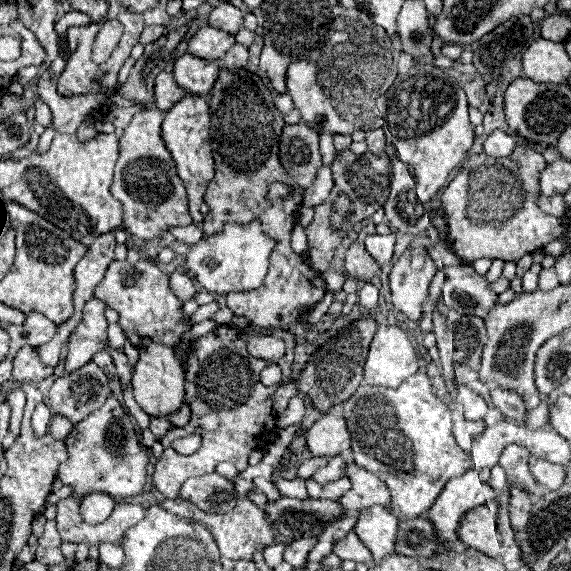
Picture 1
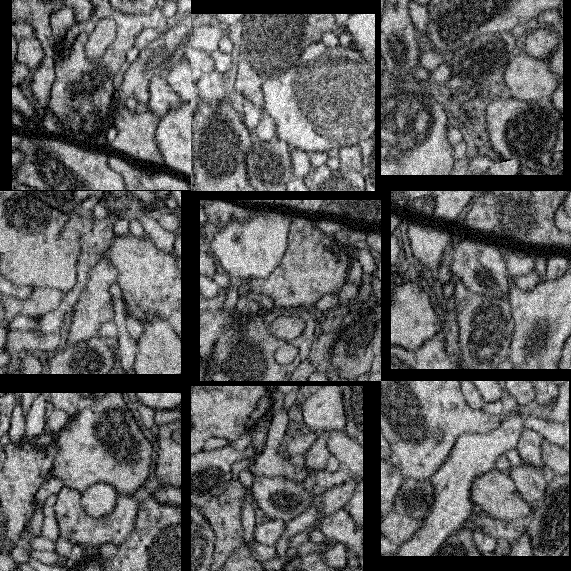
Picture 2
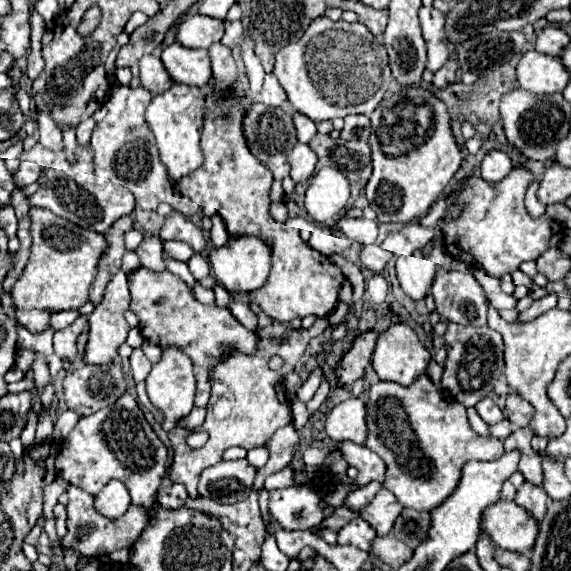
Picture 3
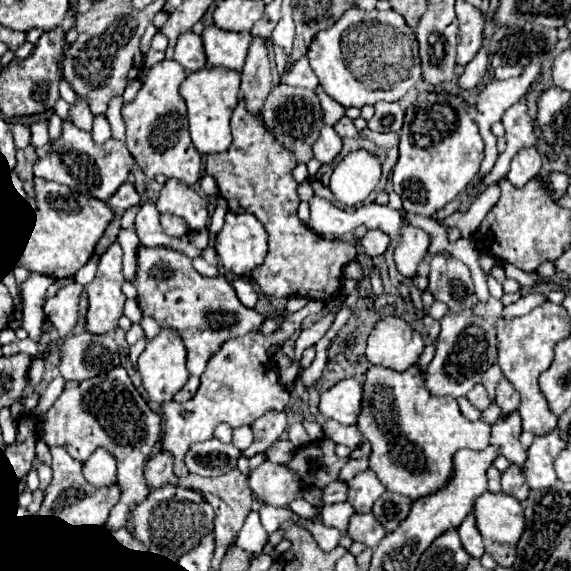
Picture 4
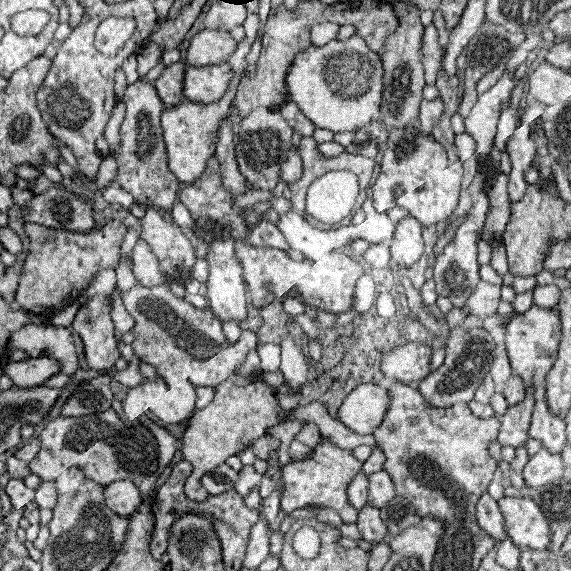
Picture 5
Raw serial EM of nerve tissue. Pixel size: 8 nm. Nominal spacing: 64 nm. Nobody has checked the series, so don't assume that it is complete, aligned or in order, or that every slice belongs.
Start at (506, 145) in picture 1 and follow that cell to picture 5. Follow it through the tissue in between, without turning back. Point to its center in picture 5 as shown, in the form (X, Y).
(521, 149)

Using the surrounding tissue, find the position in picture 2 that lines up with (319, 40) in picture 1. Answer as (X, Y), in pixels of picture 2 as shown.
(295, 54)

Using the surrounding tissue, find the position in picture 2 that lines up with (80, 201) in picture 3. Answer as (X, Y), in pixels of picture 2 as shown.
(71, 185)

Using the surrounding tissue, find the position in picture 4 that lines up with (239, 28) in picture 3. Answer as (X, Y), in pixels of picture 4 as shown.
(275, 9)

